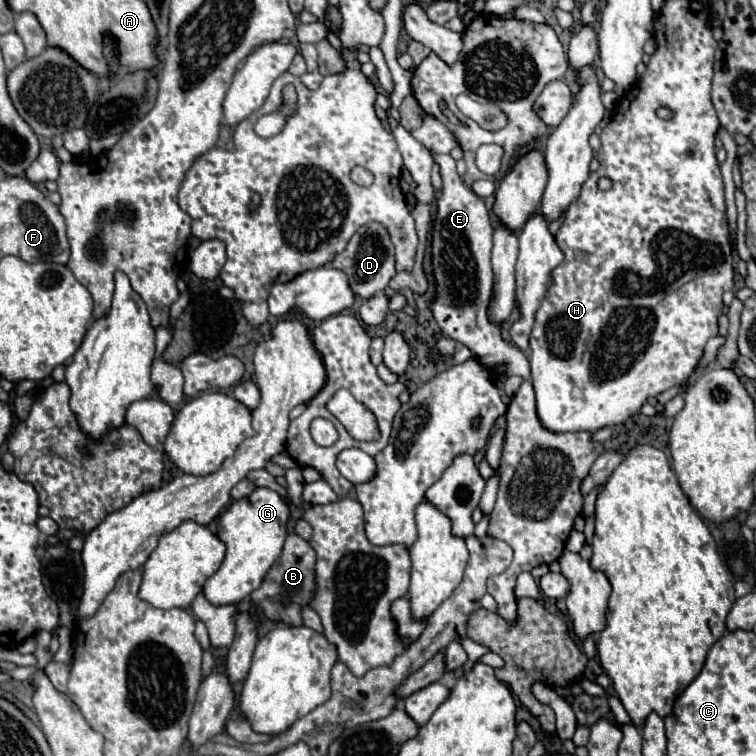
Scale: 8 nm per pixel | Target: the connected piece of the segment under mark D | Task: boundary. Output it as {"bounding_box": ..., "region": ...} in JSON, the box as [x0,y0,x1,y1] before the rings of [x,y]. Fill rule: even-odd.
{"bounding_box":[334,221,396,297],"region":[[[370,221],[364,223],[348,241],[348,247],[336,255],[334,267],[346,271],[348,279],[350,279],[350,287],[358,297],[372,297],[380,291],[384,291],[390,283],[390,279],[396,275],[396,253],[394,253],[394,243],[390,239],[388,229],[382,223]]]}

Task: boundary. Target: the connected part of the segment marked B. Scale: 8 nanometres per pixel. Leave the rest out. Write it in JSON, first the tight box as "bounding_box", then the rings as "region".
{"bounding_box":[256,533,316,625],"region":[[[290,533],[286,537],[282,555],[270,567],[262,585],[256,591],[258,605],[268,619],[282,621],[286,625],[302,625],[300,609],[310,603],[314,587],[316,587],[316,583],[314,583],[314,563],[316,563],[316,555],[314,555],[314,549],[310,547],[310,543],[304,541],[302,537],[298,537],[296,533]]]}

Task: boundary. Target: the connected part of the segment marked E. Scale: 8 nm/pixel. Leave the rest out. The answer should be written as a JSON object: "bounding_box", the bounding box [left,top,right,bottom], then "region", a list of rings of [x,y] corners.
{"bounding_box":[430,155,530,379],"region":[[[434,155],[434,161],[440,165],[444,195],[436,201],[438,211],[432,227],[432,273],[436,297],[430,301],[430,311],[440,329],[454,341],[470,347],[482,363],[492,367],[504,361],[508,363],[508,375],[530,379],[530,363],[526,355],[518,347],[506,345],[500,337],[500,323],[490,321],[488,317],[488,305],[494,295],[494,273],[490,267],[492,223],[484,201],[460,179],[456,161],[450,155]]]}

